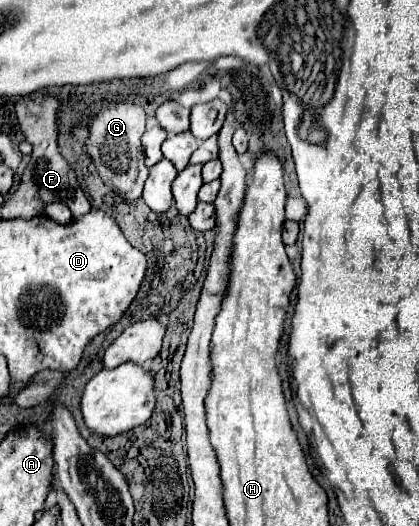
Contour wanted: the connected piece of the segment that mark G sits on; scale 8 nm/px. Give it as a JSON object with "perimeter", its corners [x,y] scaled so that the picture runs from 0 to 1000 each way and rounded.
{"perimeter":[[[255,196],[212,238],[212,264],[203,283],[222,302],[246,348],[294,378],[332,378],[356,321],[341,310],[337,257],[346,253],[346,211],[313,196]]]}

